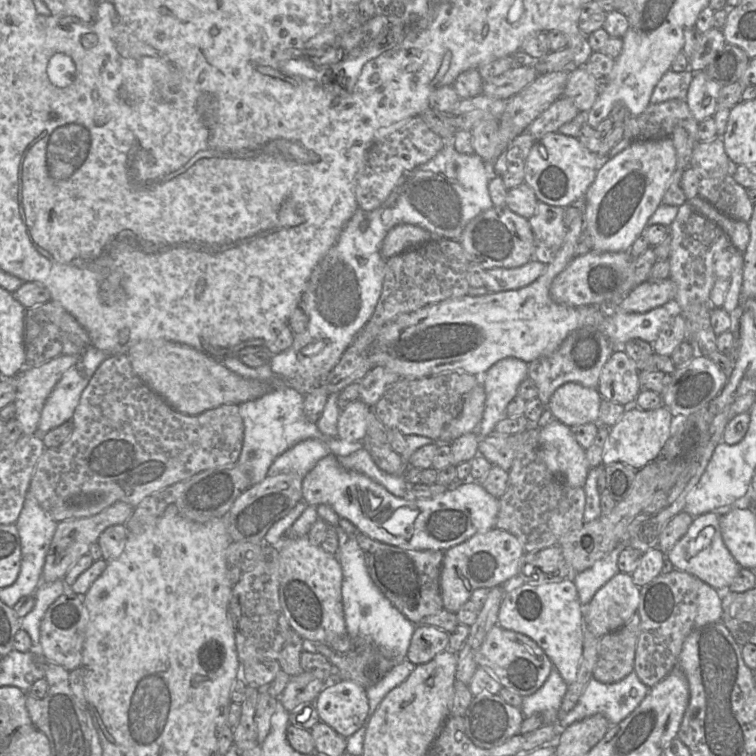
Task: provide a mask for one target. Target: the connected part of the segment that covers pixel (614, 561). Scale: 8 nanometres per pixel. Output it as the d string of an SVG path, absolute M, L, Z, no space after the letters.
M619 543L606 557L596 561L590 568L575 574L572 578L566 578L571 579L574 582L583 607L584 605L588 605L596 592L619 572L618 558L625 548L626 546L623 543Z

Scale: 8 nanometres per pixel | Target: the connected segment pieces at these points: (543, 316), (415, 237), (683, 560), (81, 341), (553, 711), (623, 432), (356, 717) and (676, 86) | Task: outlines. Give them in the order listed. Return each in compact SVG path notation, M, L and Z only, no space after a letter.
M582 213L578 215L574 219L574 221L570 224L570 226L567 228L567 233L565 235L562 246L557 252L554 260L550 264L547 265L546 271L538 279L536 279L534 282L532 282L528 286L525 286L523 288L516 289L516 290L508 290L508 291L502 291L502 292L490 292L482 296L466 295L466 296L462 296L458 298L447 299L438 303L428 305L414 312L403 313L403 314L398 315L396 318L394 318L381 330L380 334L378 335L377 339L375 340L373 344L373 348L370 353L370 361L373 367L382 366L386 368L387 370L398 374L401 377L401 379L423 378L423 377L428 377L428 376L435 376L438 374L442 374L444 372L455 372L455 371L466 372L466 373L475 375L478 378L481 378L492 365L494 365L496 362L504 358L514 357L514 358L523 360L526 363L529 363L539 357L548 356L558 349L561 343L565 340L565 338L572 331L579 329L579 328L586 327L586 326L595 327L601 333L603 333L606 336L606 338L610 341L614 350L622 348L622 346L628 340L633 339L633 338L639 338L652 345L657 339L659 331L661 330L661 327L666 322L669 321L669 319L675 312L673 311L673 307L672 307L672 310L667 309L664 306L661 306L661 307L654 308L646 313L626 313L626 312L621 312L621 311L609 311L605 309L603 306L566 306L566 305L558 304L552 300L550 296L551 283L554 280L554 278L559 273L561 273L569 265L569 263L576 257L576 245L579 239L579 236L584 230L585 230L585 220L584 220L584 213Z
M400 224L393 227L387 233L386 237L382 242L380 253L385 260L388 260L389 258L401 254L408 249L425 244L435 239L441 239L441 238L435 238L429 231L419 226L411 224Z
M707 512L694 517L686 534L665 553L674 569L687 572L713 588L725 592L742 568L723 542L719 512Z
M50 300L26 309L24 347L26 367L39 366L61 355L81 355L91 345L88 332L59 302Z
M553 667L542 687L534 694L523 697L521 712L524 718L540 714L543 724L558 723L558 712L567 689L568 684Z
M635 405L627 407L617 423L609 428L602 464L621 462L639 470L654 461L670 436L672 417L663 405L653 410L642 410Z
M347 680L326 685L314 703L320 721L345 738L363 726L369 711L367 689Z
M669 69L654 87L650 103L657 104L672 99L686 101L688 88L694 73L691 70L674 72Z

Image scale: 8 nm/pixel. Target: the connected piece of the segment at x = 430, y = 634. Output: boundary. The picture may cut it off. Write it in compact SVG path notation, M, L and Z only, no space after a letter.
M427 624L416 625L407 652L407 660L414 665L425 664L448 649L449 633Z

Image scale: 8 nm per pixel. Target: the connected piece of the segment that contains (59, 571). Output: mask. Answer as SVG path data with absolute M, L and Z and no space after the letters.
M118 501L100 513L84 518L67 519L58 523L42 571L42 581L47 583L64 579L69 569L85 554L89 554L90 545L98 541L100 534L108 527L124 524L133 513L134 506Z

